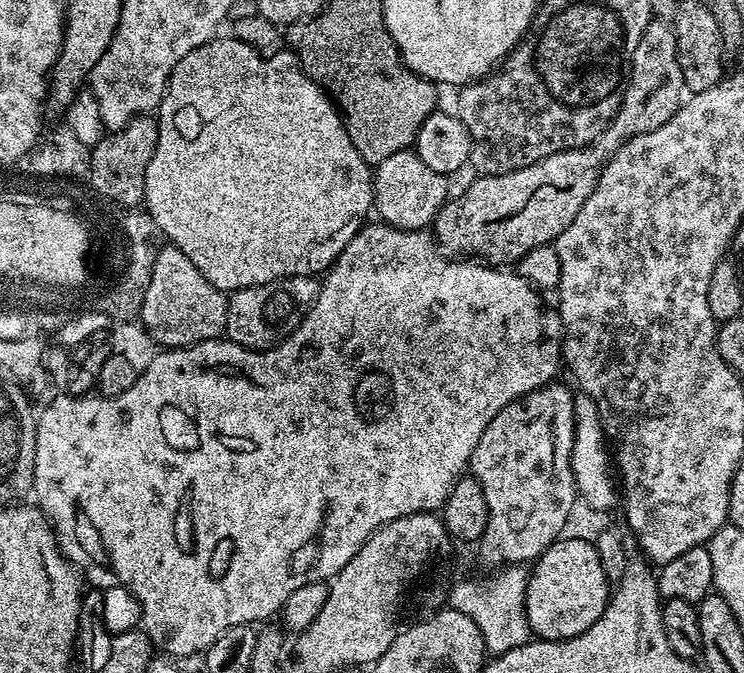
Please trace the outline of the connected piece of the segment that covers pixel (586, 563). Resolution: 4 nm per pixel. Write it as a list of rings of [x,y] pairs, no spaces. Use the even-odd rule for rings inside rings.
[[[580,536],[561,538],[552,543],[545,552],[531,565],[526,586],[526,618],[532,627],[533,637],[541,640],[569,640],[582,634],[602,614],[608,604],[610,581],[602,570],[602,562],[598,562],[598,550],[591,539],[583,540]]]

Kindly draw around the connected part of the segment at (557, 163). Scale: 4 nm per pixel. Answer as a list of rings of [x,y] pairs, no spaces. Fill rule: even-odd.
[[[653,18],[646,26],[646,30],[642,30],[642,38],[638,38],[638,46],[632,55],[632,65],[628,68],[628,79],[622,89],[624,97],[620,103],[620,108],[616,111],[616,117],[613,118],[606,127],[601,130],[590,144],[583,148],[571,148],[565,152],[555,152],[546,158],[542,158],[538,162],[534,162],[525,168],[519,168],[513,172],[506,174],[498,174],[497,176],[481,176],[475,177],[476,181],[465,190],[461,196],[453,195],[451,199],[441,208],[434,221],[434,239],[445,253],[451,254],[456,258],[479,258],[481,261],[487,262],[492,266],[512,266],[517,260],[520,260],[530,250],[534,250],[543,244],[552,244],[562,234],[562,230],[566,230],[566,226],[570,226],[570,222],[574,222],[574,214],[578,214],[578,210],[582,210],[582,202],[586,202],[586,198],[590,198],[590,194],[594,190],[594,186],[600,177],[600,171],[604,165],[608,163],[608,159],[615,154],[625,140],[630,138],[638,138],[638,134],[650,134],[650,130],[658,130],[658,126],[666,126],[666,122],[670,122],[670,118],[674,118],[674,114],[678,114],[678,110],[682,110],[682,106],[693,96],[693,92],[686,86],[686,82],[682,78],[682,66],[680,65],[680,55],[678,54],[678,42],[676,41],[676,31],[667,19]]]

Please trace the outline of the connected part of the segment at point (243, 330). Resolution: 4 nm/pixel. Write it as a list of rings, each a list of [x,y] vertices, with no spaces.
[[[304,275],[283,276],[281,280],[271,280],[265,284],[250,286],[231,293],[228,296],[228,327],[226,329],[230,339],[244,348],[253,350],[270,348],[274,344],[279,344],[281,340],[285,340],[303,322],[308,308],[313,300],[316,299],[318,291],[317,281],[315,279],[312,281],[310,277]]]

